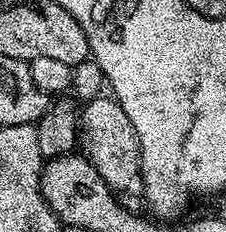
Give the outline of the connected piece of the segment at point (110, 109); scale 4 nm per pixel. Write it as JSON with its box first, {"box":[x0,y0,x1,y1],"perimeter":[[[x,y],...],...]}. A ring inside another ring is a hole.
{"box":[79,96,141,191],"perimeter":[[[112,96],[93,97],[79,113],[83,122],[83,145],[86,145],[89,162],[99,171],[103,183],[107,183],[114,191],[129,191],[138,184],[141,176],[141,152],[139,151],[139,139],[135,135],[135,127],[131,127],[131,119],[127,119],[127,111]]]}

